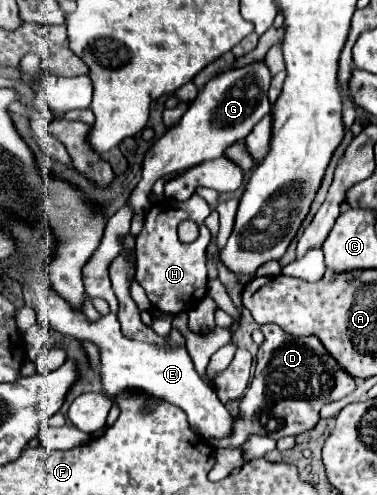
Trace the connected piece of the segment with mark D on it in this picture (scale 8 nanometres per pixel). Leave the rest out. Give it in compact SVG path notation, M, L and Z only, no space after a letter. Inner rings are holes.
M277 324L261 326L265 336L257 352L257 370L249 390L241 400L241 418L233 434L225 440L213 440L217 448L237 448L247 440L247 434L269 438L299 436L319 422L319 412L325 404L349 396L357 388L357 380L339 368L339 362L319 344L317 336L291 336Z

